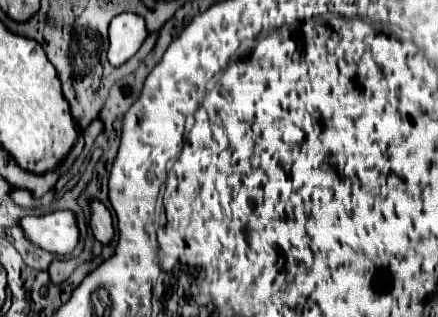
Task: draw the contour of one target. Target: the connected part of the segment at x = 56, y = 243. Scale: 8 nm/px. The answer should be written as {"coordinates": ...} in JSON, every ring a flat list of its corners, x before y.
{"coordinates":[[58,210,40,218,24,218,20,222,24,234,40,248,54,254,70,254,80,240,76,214,70,210]]}

